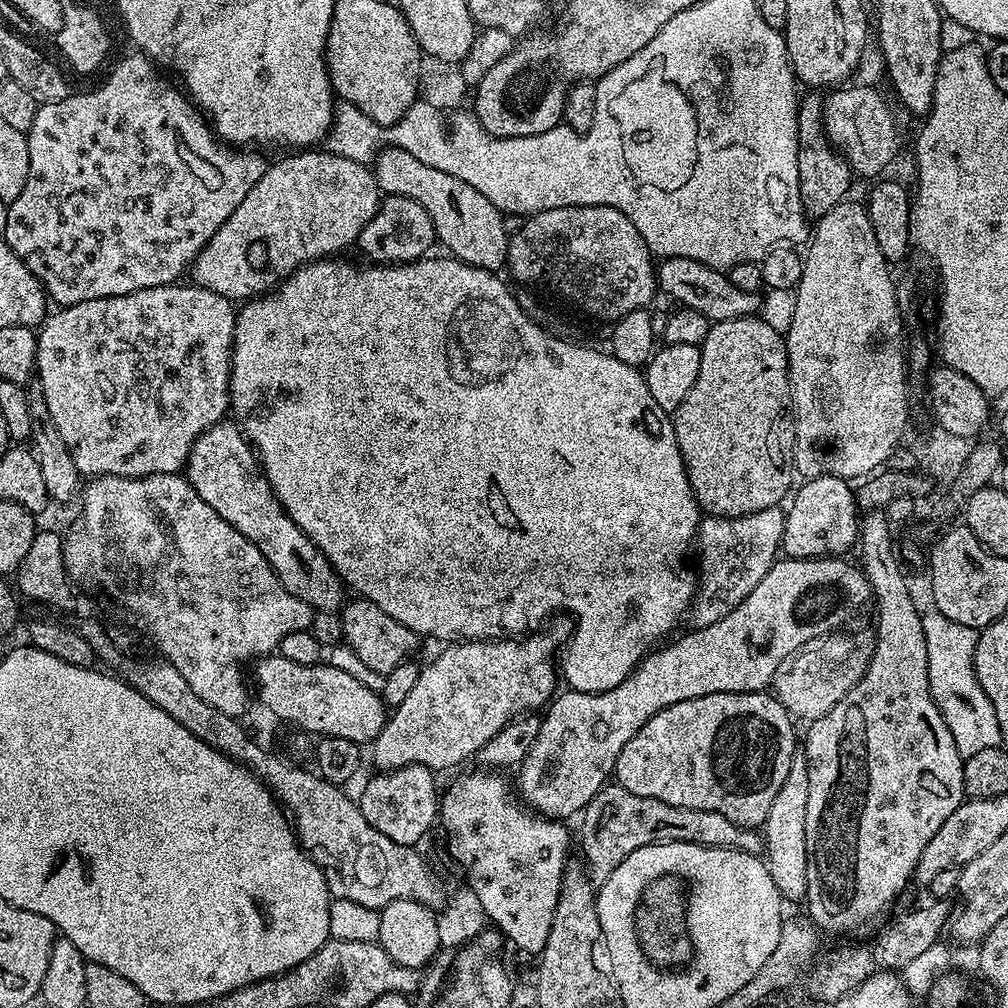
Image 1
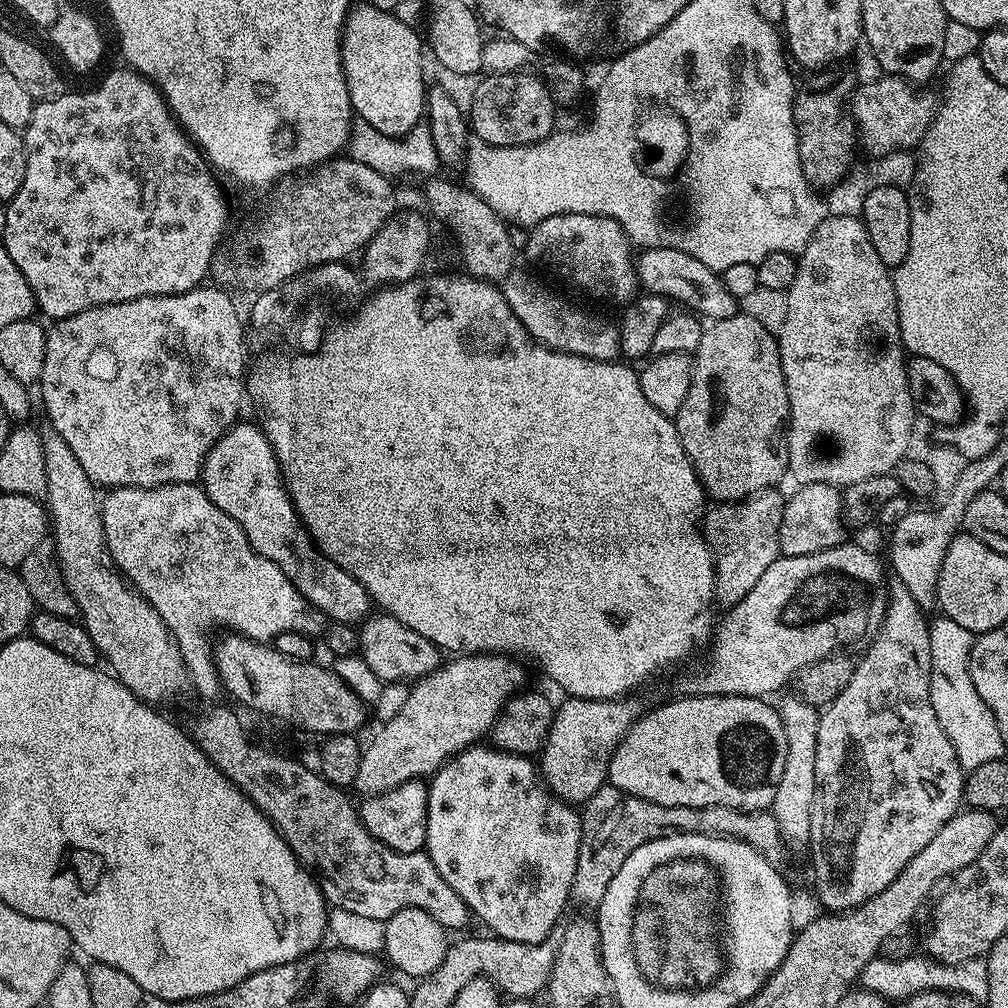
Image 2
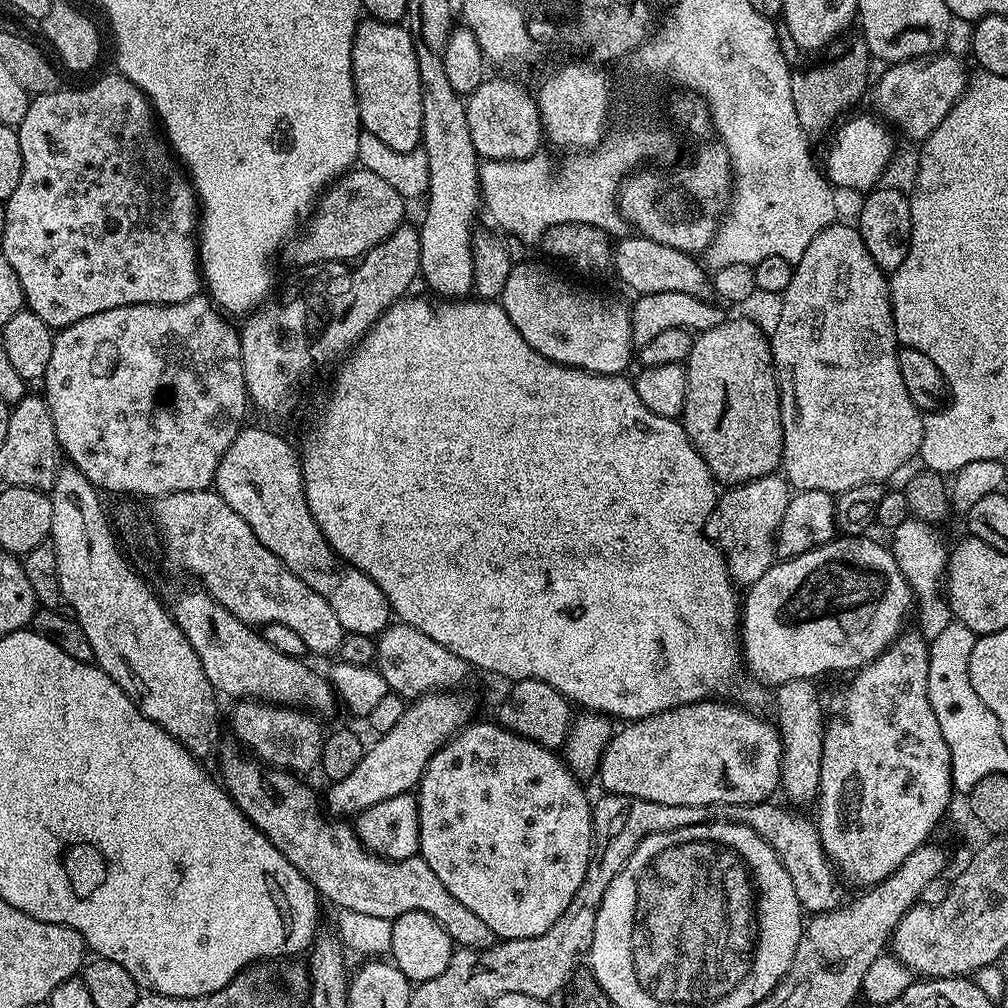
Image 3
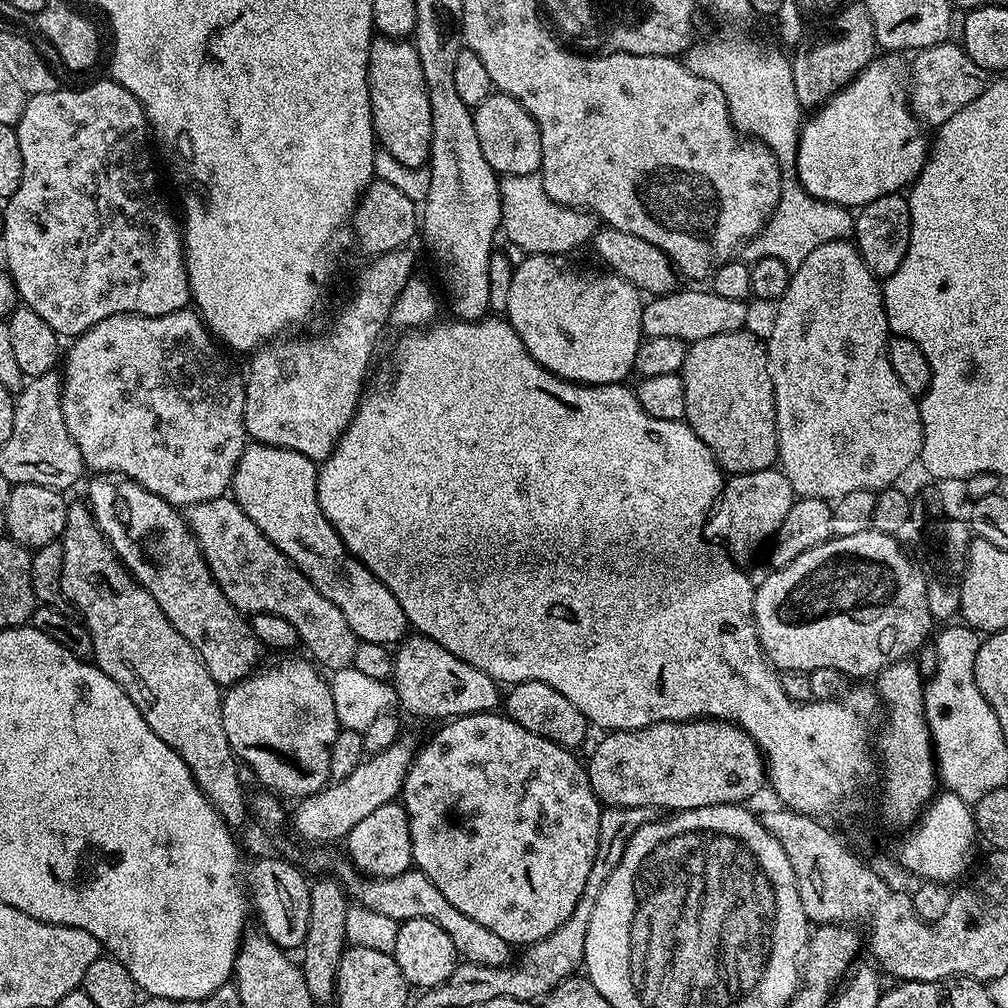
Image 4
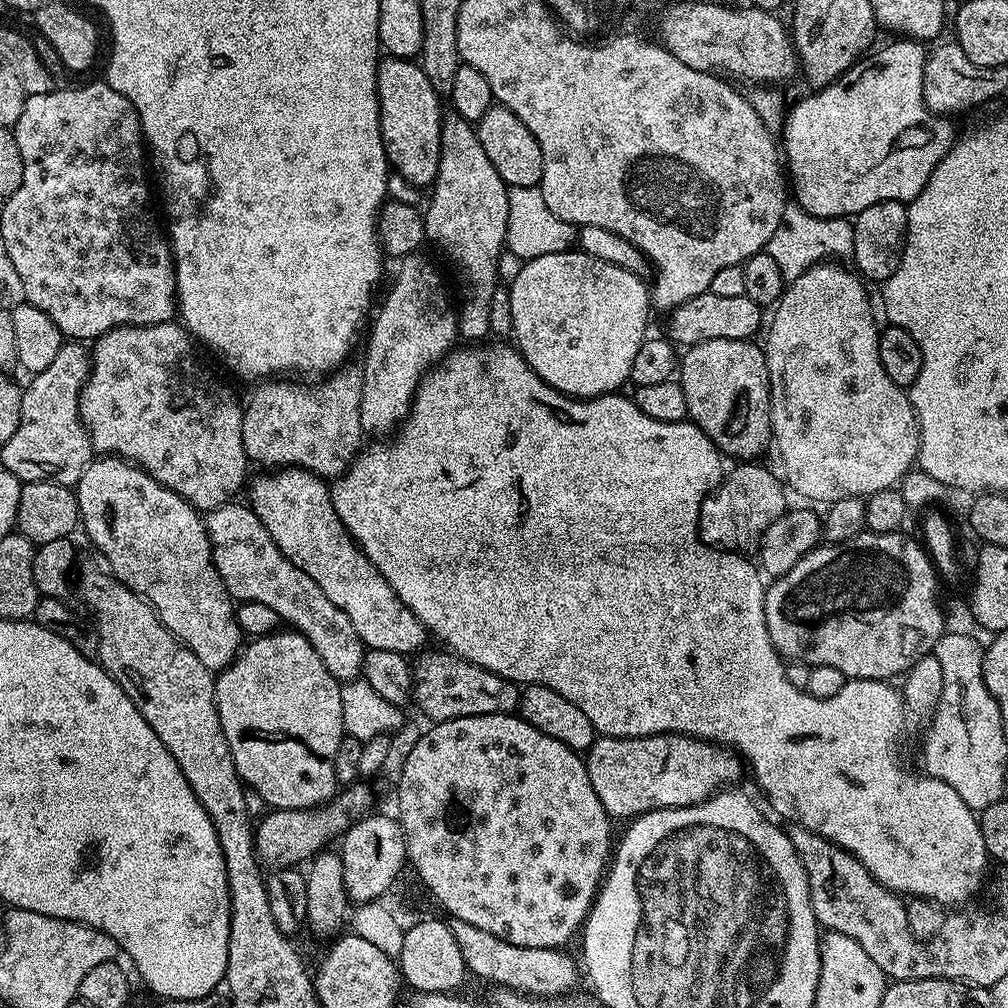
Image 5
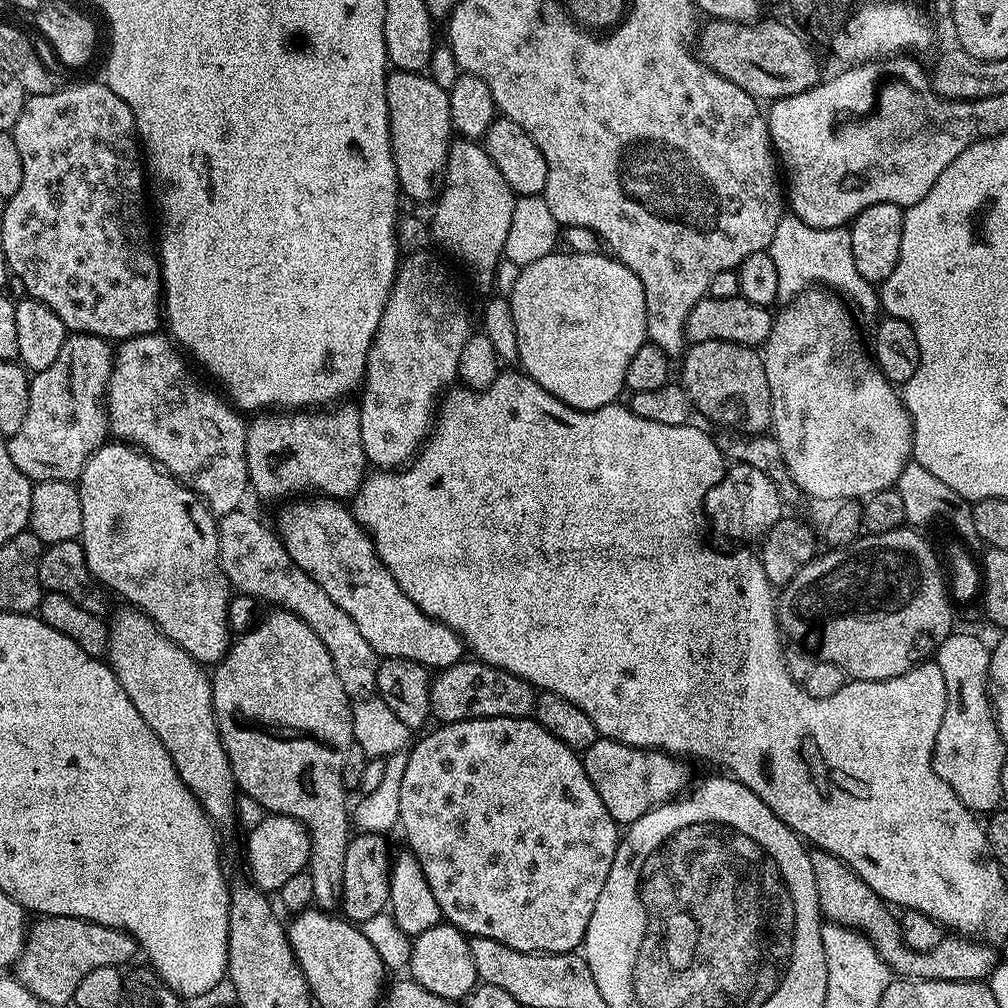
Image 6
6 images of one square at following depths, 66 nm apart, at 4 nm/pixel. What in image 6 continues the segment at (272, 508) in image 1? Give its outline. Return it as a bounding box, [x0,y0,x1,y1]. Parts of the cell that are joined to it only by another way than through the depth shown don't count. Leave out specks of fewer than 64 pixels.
[278,498,466,670]

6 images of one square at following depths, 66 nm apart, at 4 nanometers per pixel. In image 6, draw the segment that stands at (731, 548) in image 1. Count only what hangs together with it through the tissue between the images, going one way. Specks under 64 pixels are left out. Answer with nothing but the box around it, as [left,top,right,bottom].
[704,463,785,542]

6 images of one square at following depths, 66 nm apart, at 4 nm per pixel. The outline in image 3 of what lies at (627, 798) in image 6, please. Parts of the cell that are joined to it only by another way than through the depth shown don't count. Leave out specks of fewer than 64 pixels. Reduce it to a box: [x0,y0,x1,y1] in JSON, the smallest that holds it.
[598,699,782,806]

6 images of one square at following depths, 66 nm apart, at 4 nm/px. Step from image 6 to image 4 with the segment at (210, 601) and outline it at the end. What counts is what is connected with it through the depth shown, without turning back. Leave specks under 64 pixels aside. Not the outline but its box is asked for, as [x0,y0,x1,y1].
[86,474,262,686]

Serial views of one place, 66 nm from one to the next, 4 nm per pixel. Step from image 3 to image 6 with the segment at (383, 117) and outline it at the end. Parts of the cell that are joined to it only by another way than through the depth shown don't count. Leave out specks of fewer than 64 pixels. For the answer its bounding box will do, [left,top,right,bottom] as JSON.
[386,71,454,205]

